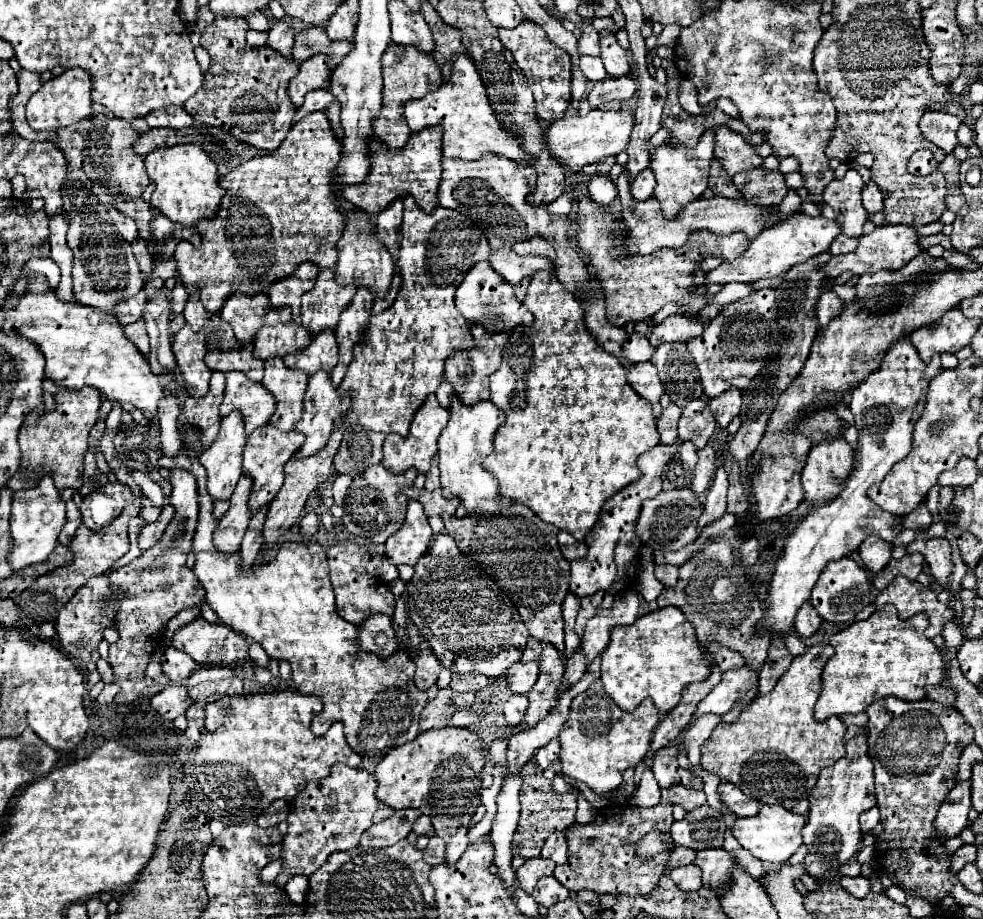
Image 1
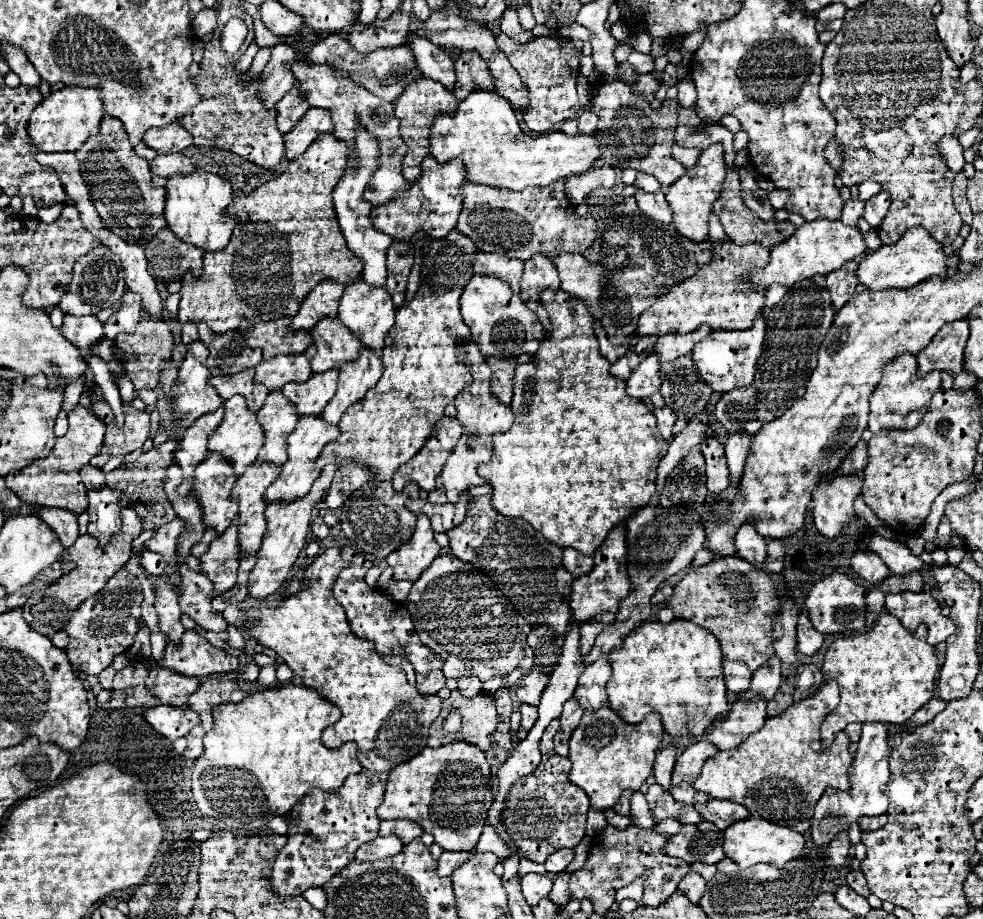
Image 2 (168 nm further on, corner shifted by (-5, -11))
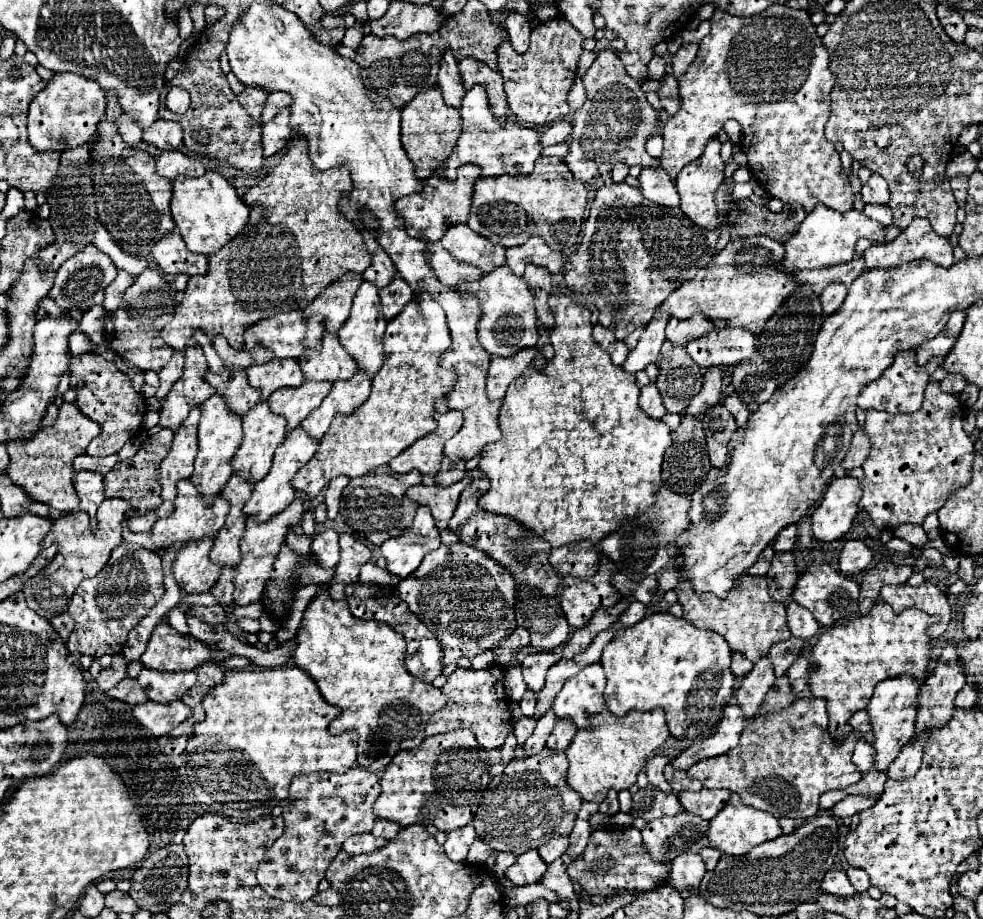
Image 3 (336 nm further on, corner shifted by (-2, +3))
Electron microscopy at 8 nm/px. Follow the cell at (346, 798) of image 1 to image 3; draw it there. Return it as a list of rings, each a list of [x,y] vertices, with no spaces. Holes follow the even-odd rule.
[[[364,768],[344,774],[300,774],[290,784],[288,798],[280,804],[286,822],[284,834],[268,848],[258,866],[258,882],[272,896],[286,902],[306,902],[318,892],[326,868],[336,858],[342,842],[354,834],[372,832],[372,804],[380,796],[378,776]]]

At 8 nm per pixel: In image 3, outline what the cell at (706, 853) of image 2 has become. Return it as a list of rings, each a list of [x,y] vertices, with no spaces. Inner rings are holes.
[[[680,812],[678,816],[662,816],[662,818],[650,820],[648,826],[642,830],[642,840],[644,840],[644,848],[648,850],[654,862],[672,862],[678,854],[700,852],[702,848],[706,848],[708,846],[706,830],[708,830],[706,820],[698,818],[696,814]]]

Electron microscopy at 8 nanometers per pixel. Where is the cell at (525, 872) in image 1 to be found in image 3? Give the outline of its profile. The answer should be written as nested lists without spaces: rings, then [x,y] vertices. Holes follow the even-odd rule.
[[[528,850],[516,858],[516,862],[506,870],[506,878],[516,886],[526,886],[538,882],[538,878],[546,872],[546,864],[542,862],[538,850]]]

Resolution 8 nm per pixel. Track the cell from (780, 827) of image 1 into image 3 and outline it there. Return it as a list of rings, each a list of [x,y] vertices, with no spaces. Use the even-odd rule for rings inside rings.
[[[730,794],[726,806],[710,820],[708,826],[708,840],[712,848],[718,848],[722,854],[732,854],[732,856],[742,856],[748,854],[754,846],[774,840],[782,834],[782,828],[778,820],[772,814],[766,814],[762,810],[756,810],[752,806],[746,806],[738,794]]]

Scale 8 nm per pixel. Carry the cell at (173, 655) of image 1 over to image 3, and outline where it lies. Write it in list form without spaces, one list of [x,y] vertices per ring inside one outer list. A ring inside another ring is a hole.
[[[142,668],[138,676],[140,686],[144,688],[148,700],[158,704],[168,704],[180,700],[186,690],[196,684],[196,672],[158,672]]]

